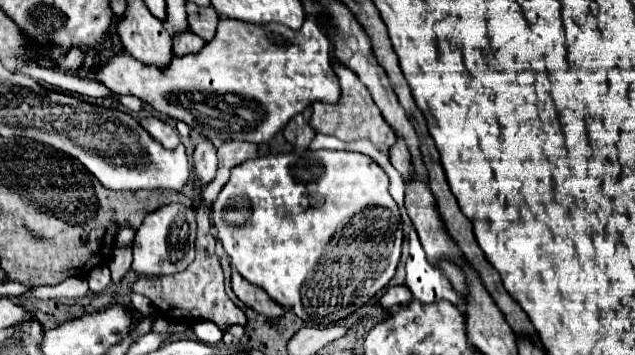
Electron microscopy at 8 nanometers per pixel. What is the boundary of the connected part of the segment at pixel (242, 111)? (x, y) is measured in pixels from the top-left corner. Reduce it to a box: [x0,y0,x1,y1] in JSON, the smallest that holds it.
[90,17,340,143]

